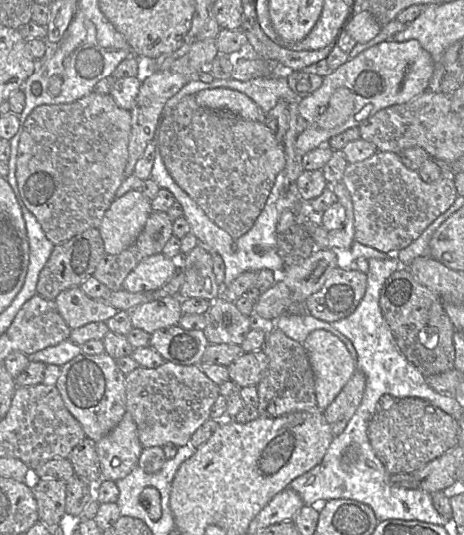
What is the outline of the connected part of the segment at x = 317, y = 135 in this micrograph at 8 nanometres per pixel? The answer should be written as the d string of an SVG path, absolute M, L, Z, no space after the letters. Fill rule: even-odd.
M417 40L405 42L383 41L348 60L336 70L324 77L323 84L312 94L300 98L298 109L305 120L305 129L296 139L296 146L302 156L326 144L329 140L346 130L361 125L377 111L396 104L406 103L428 91L429 81L435 69L435 62L429 52L422 48ZM338 88L347 88L355 96L355 108L350 118L340 126L320 128L316 118L323 114L332 94Z

